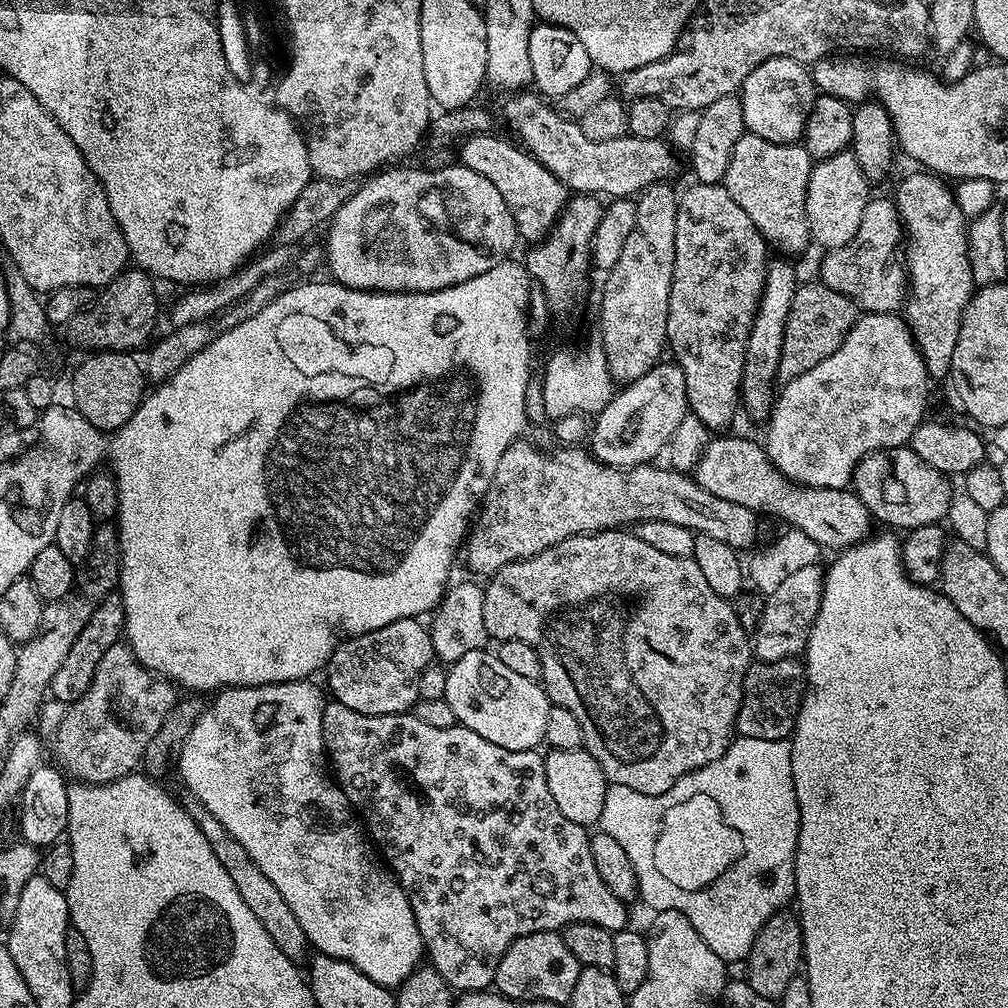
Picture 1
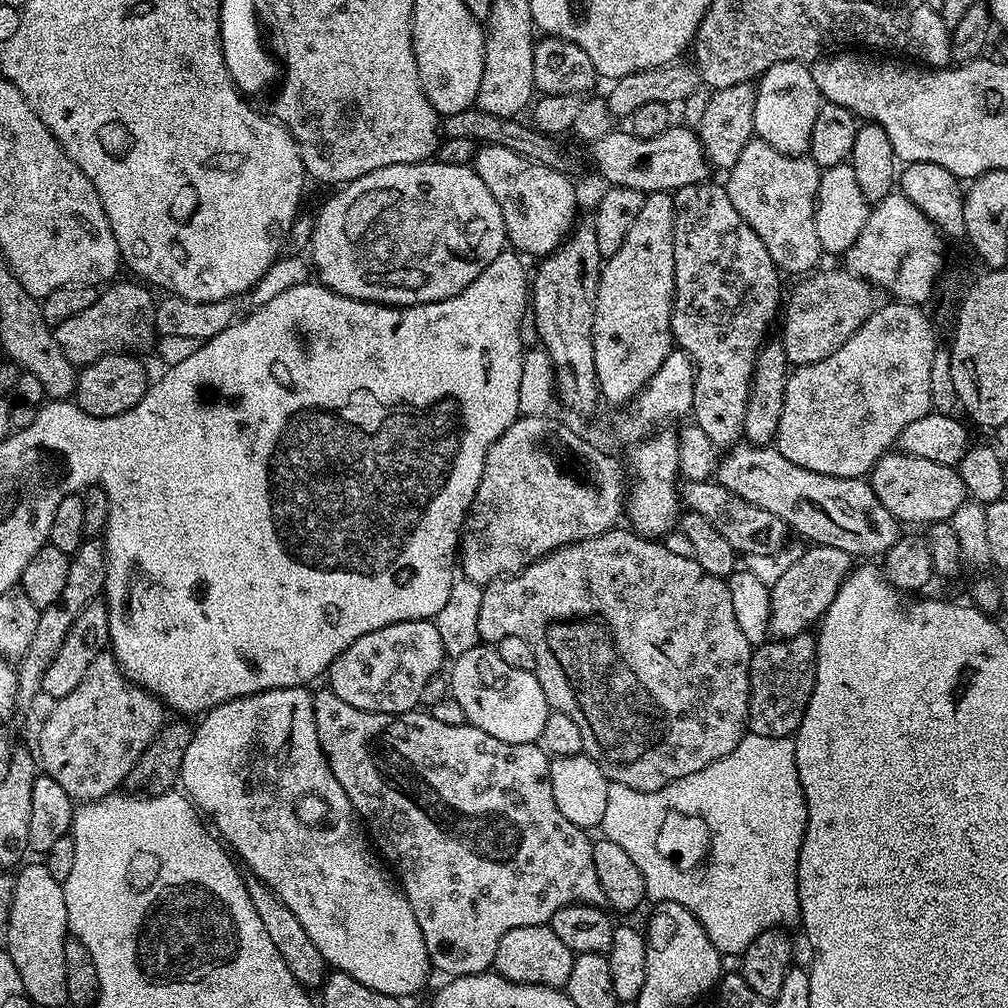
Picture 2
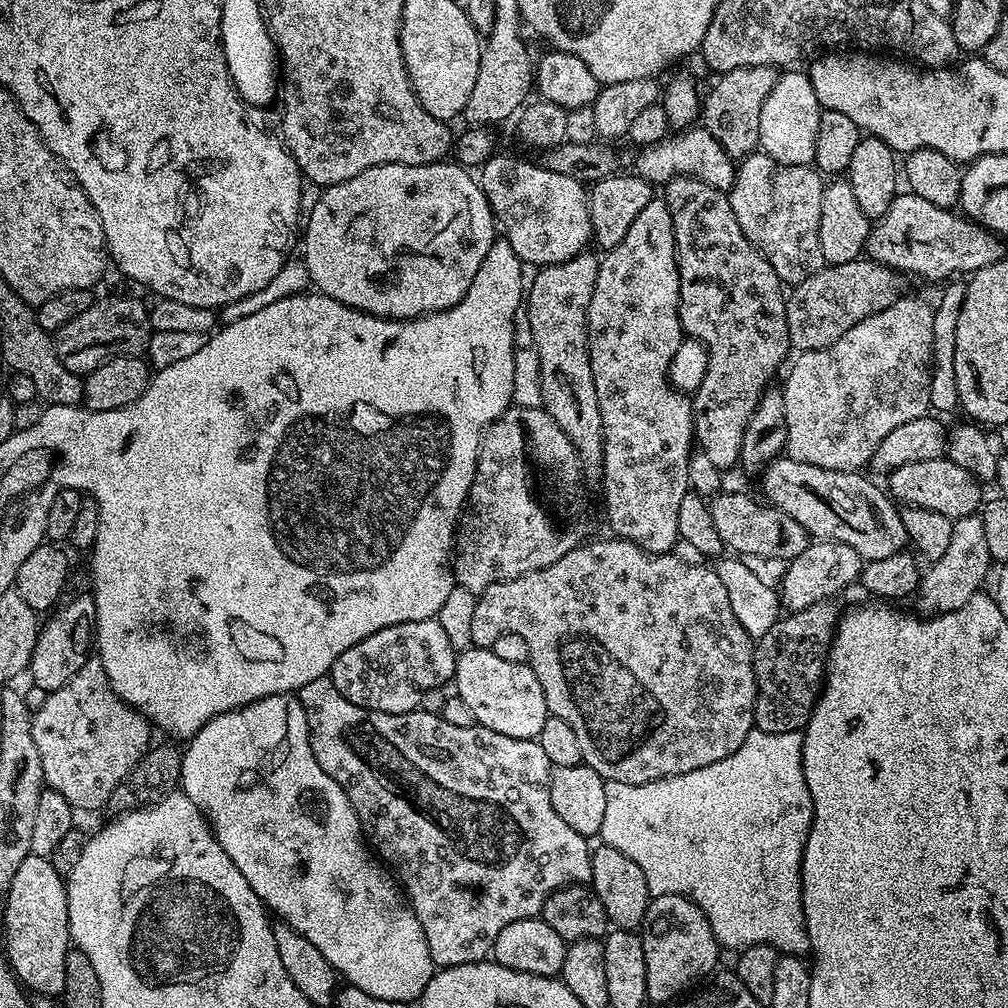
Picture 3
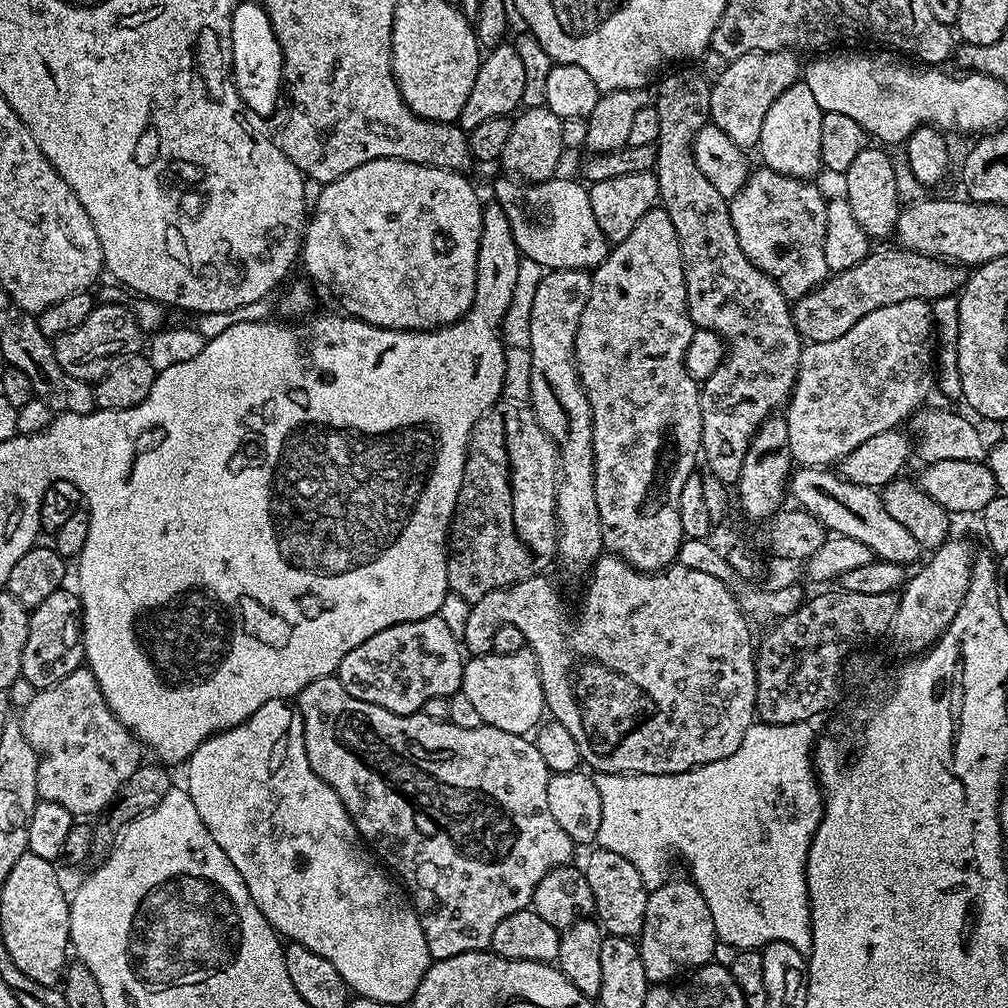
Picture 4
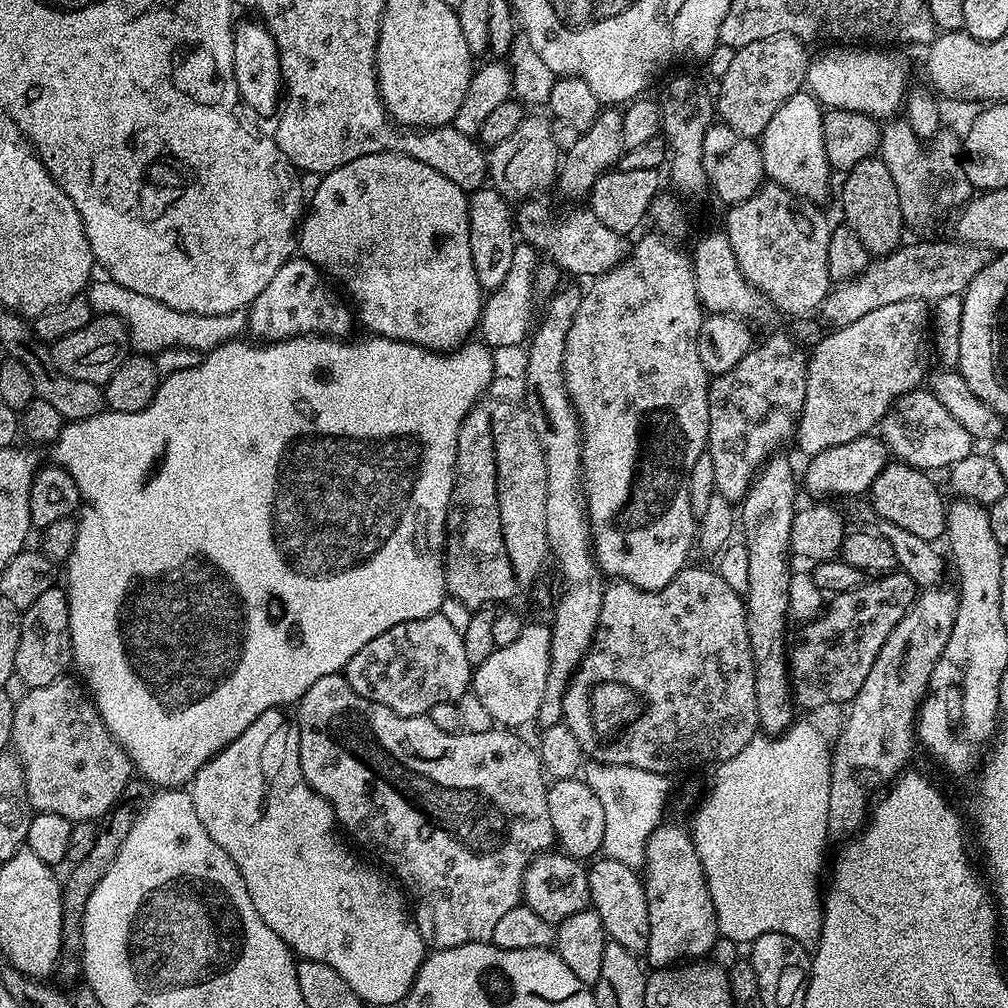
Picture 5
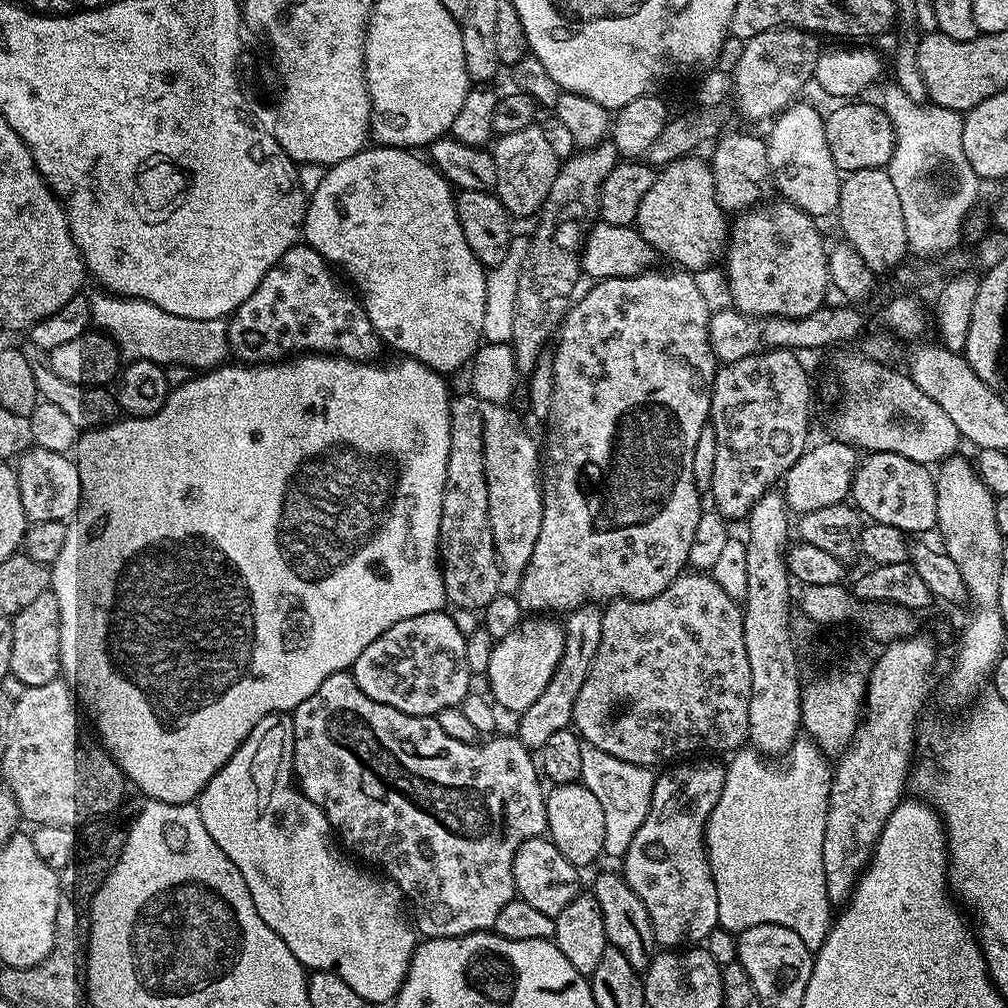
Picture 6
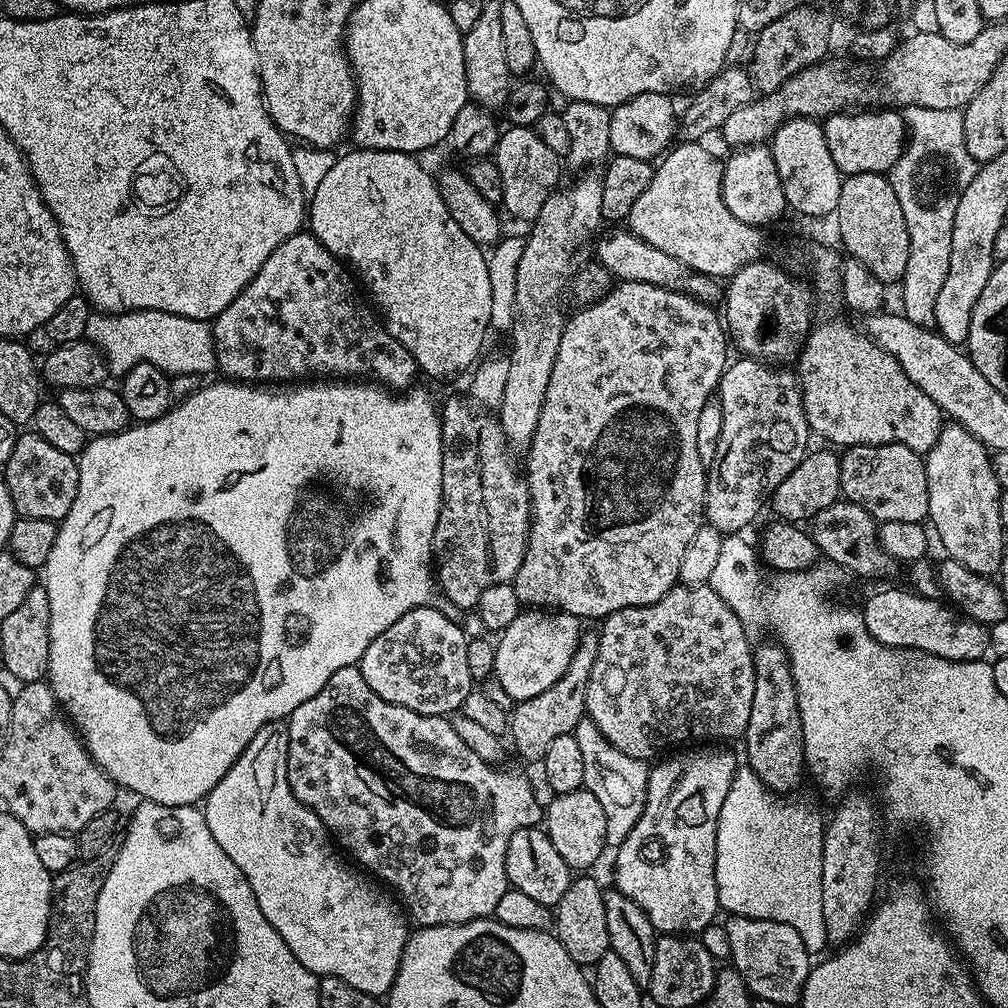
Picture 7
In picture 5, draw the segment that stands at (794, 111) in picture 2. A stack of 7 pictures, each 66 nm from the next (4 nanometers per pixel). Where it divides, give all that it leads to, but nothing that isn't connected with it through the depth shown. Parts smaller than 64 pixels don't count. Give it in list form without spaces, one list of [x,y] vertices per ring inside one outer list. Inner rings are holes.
[[[795,92],[770,118],[763,136],[758,140],[765,177],[773,184],[781,184],[803,200],[824,202],[828,196],[828,183],[834,169],[828,164],[824,149],[824,112],[811,92]]]

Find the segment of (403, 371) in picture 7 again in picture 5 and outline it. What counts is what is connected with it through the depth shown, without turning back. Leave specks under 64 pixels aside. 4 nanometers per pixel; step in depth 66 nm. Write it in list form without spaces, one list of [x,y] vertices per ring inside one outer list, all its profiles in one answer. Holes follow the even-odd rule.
[[[293,258],[286,261],[278,274],[270,278],[266,290],[262,290],[262,294],[258,294],[258,298],[254,298],[247,309],[247,331],[252,331],[256,335],[253,337],[260,342],[289,340],[291,336],[347,337],[351,333],[348,331],[352,328],[352,320],[354,324],[354,312],[347,303],[344,305],[340,301],[341,293],[336,293],[331,286],[321,269],[309,260]]]

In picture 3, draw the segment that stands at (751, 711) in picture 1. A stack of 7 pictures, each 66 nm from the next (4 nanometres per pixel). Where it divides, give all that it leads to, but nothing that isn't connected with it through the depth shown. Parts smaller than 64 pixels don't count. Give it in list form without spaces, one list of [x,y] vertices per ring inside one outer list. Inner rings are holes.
[[[823,600],[814,606],[806,606],[806,610],[781,615],[780,619],[774,622],[774,626],[770,626],[770,630],[766,630],[766,634],[762,634],[762,638],[755,641],[752,649],[752,665],[756,679],[756,701],[752,711],[755,731],[770,734],[800,732],[808,723],[826,679],[828,651],[832,648],[836,625],[842,615],[841,609],[836,609],[834,605],[832,600]]]

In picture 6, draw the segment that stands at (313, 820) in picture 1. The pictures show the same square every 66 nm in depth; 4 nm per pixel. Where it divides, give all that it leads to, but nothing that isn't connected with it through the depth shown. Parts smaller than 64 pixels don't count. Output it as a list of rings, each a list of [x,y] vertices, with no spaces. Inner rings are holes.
[[[287,715],[271,716],[260,723],[200,797],[198,807],[202,822],[210,838],[222,846],[222,854],[226,854],[226,858],[238,866],[238,874],[246,878],[246,890],[250,890],[254,910],[262,914],[262,922],[290,946],[290,954],[294,954],[305,969],[338,974],[350,990],[362,994],[373,1006],[395,1001],[418,943],[404,893],[394,881],[345,855],[330,822],[296,793],[288,770],[291,745]]]

